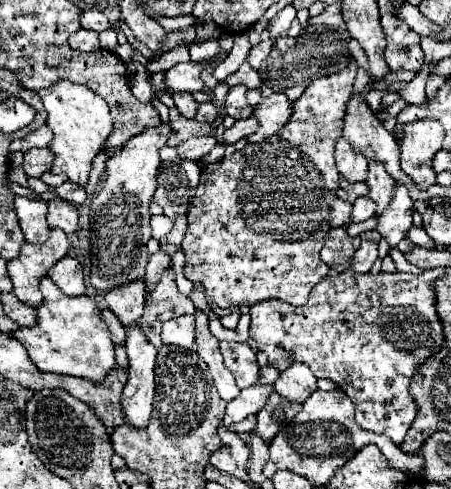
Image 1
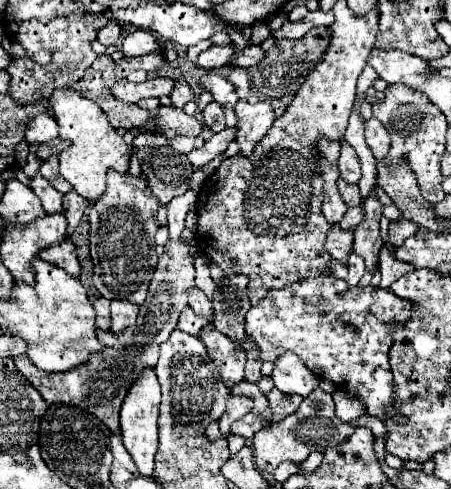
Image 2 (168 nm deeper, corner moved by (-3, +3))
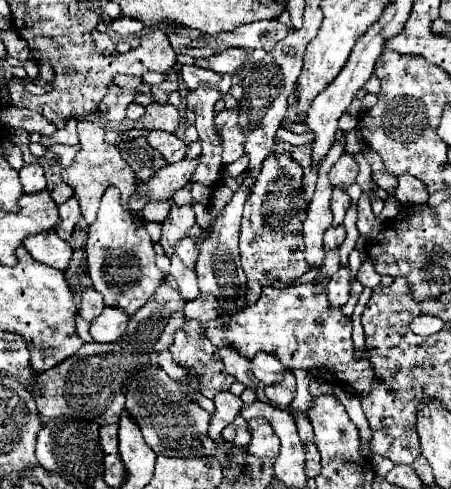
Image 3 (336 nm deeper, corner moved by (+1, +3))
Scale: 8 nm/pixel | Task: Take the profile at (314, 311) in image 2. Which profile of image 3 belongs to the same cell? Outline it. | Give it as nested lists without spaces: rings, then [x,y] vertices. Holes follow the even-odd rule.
[[[314,283],[284,289],[264,287],[254,305],[228,313],[224,319],[200,323],[200,327],[206,339],[216,347],[232,347],[248,359],[262,351],[272,353],[290,369],[304,369],[316,379],[326,379],[332,385],[346,385],[364,397],[372,383],[372,369],[366,355],[360,361],[354,361],[352,321],[346,319],[342,311],[332,311],[326,293],[314,295],[312,287]]]

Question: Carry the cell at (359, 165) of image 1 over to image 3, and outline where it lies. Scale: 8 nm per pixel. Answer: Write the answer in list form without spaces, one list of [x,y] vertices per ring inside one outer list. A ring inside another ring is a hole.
[[[344,153],[330,169],[330,183],[338,189],[346,189],[348,185],[354,183],[356,175],[358,175],[358,163],[350,153]]]

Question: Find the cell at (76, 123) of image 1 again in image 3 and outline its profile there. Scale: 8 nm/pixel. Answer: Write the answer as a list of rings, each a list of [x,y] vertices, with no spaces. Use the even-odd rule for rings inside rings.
[[[80,121],[78,123],[78,137],[80,137],[80,145],[82,149],[76,153],[74,161],[70,167],[66,167],[62,171],[62,179],[64,183],[68,183],[74,193],[76,193],[76,199],[80,203],[80,209],[82,209],[82,215],[86,219],[88,225],[94,223],[96,219],[96,213],[98,213],[98,205],[100,205],[100,197],[104,195],[104,191],[114,185],[120,189],[120,197],[122,197],[122,203],[128,205],[128,199],[134,195],[136,191],[136,185],[138,185],[138,177],[136,173],[132,171],[132,167],[128,163],[124,163],[124,159],[120,157],[118,149],[108,145],[104,141],[104,127],[100,123],[92,123],[92,121]]]

